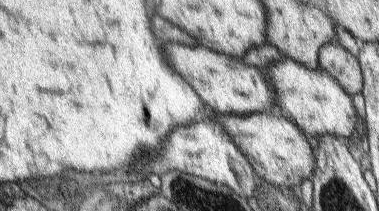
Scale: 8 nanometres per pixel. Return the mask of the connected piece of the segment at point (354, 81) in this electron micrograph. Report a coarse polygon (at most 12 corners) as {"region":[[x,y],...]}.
{"region":[[337,41],[320,50],[319,65],[347,95],[362,93],[360,63]]}

